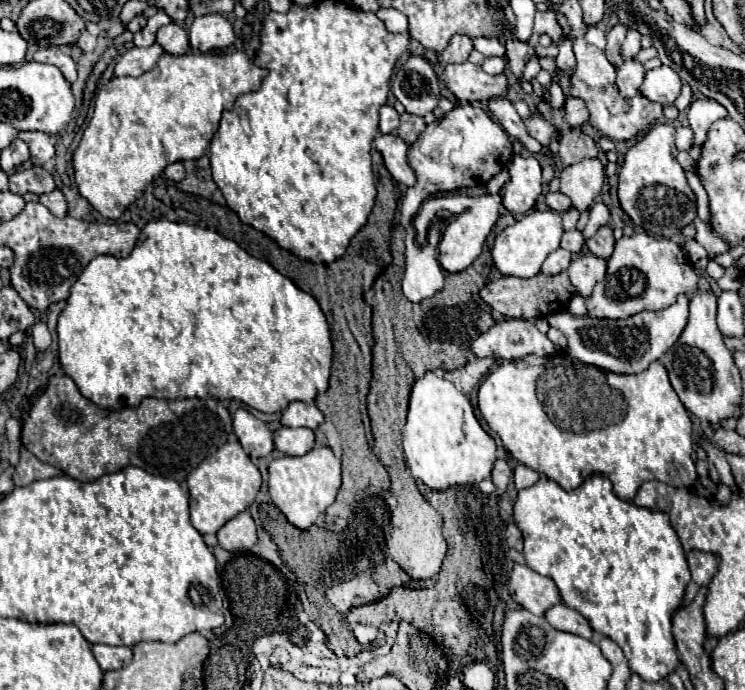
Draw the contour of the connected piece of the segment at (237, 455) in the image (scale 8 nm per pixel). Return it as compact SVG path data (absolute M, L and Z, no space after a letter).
M224 443L214 455L206 457L196 469L192 469L186 477L190 491L190 521L202 533L216 535L216 531L236 517L236 513L244 511L260 491L262 479L258 467L250 461L250 457L242 451L240 443Z

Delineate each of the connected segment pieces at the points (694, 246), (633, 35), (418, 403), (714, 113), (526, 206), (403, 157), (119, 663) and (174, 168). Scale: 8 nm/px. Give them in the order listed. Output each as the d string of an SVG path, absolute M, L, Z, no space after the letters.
M694 239L688 241L683 248L691 263L696 263L699 259L708 255L707 251Z
M630 29L628 35L626 35L626 39L624 39L624 43L620 45L620 53L622 53L624 57L636 57L638 51L642 49L642 47L640 47L640 37L642 37L642 35L640 35L636 29Z
M434 371L416 379L412 387L408 421L402 429L402 439L406 465L414 479L422 479L426 487L436 491L452 485L480 483L490 477L496 461L496 443L480 427L468 397Z
M696 99L688 107L688 123L694 131L694 143L702 145L706 141L708 129L712 127L714 121L728 117L728 111L712 99Z
M516 155L508 165L510 181L502 187L502 203L514 215L530 211L542 193L540 189L540 163L536 157Z
M378 135L374 139L374 145L382 153L386 169L394 181L412 187L416 183L416 175L408 165L408 145L398 135Z
M92 645L92 653L102 667L102 671L120 669L132 661L130 647L110 647L110 645Z
M178 161L178 163L170 163L166 169L164 169L164 175L172 181L182 181L184 179L184 165Z

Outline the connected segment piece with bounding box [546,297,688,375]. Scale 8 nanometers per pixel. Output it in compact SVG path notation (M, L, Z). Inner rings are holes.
M678 297L676 305L662 309L660 313L638 313L628 319L592 319L588 315L576 317L568 311L552 313L546 317L550 327L556 327L564 333L568 345L566 353L584 363L594 365L606 373L616 375L636 375L648 369L650 363L658 361L680 337L688 321L688 299Z

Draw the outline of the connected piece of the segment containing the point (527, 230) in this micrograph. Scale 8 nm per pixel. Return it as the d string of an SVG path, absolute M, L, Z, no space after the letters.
M530 211L524 217L520 217L514 225L506 227L494 241L492 247L492 261L496 269L502 275L512 275L512 277L534 277L540 273L540 267L544 259L558 249L560 237L562 237L562 217L556 211Z

